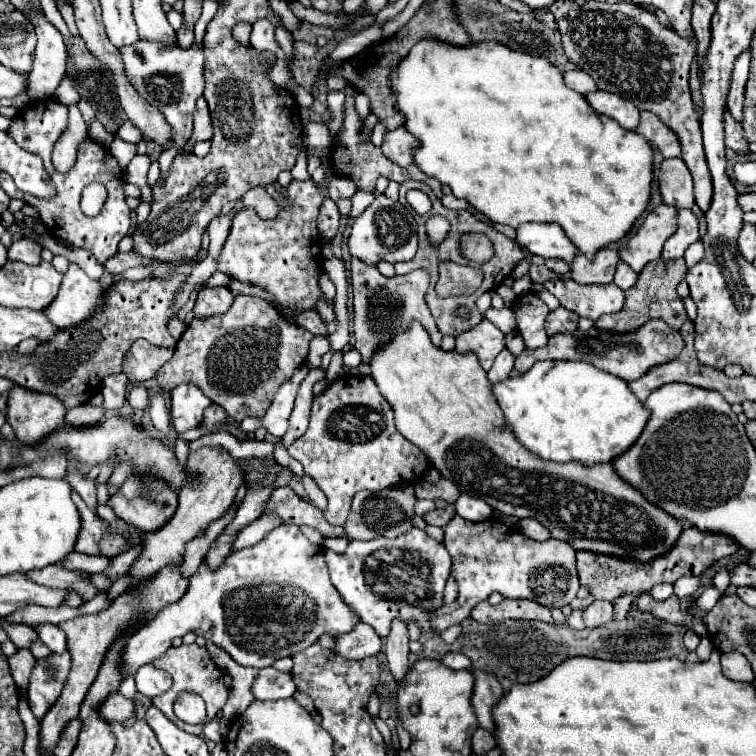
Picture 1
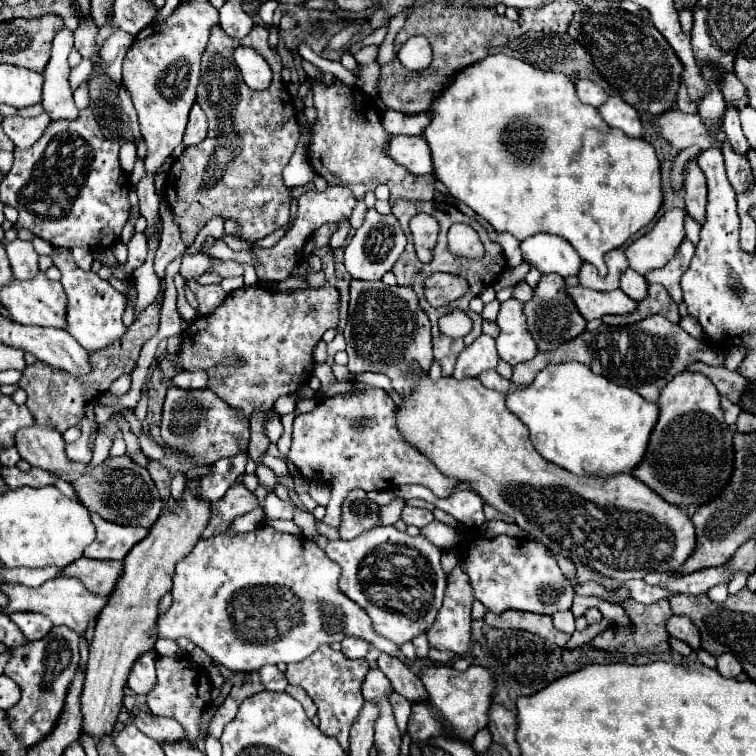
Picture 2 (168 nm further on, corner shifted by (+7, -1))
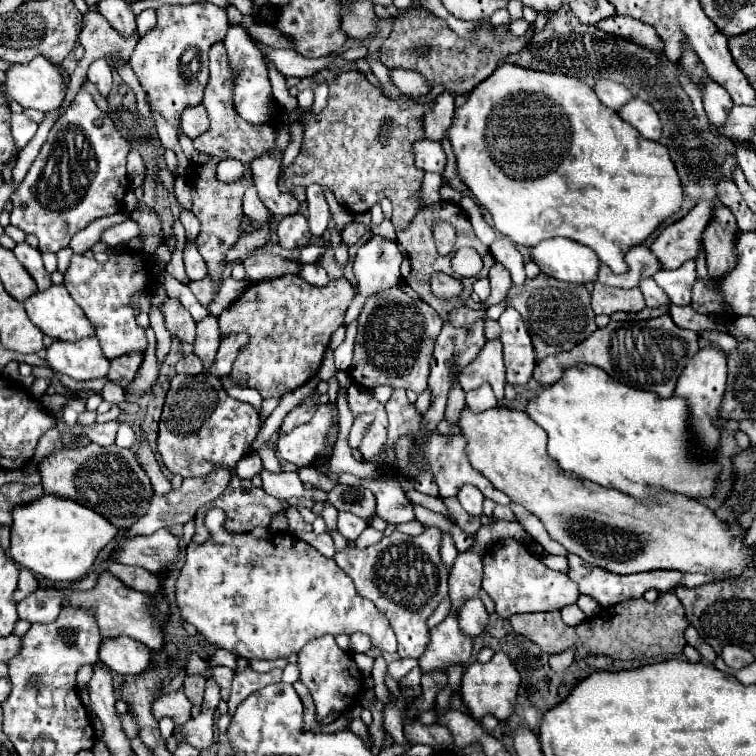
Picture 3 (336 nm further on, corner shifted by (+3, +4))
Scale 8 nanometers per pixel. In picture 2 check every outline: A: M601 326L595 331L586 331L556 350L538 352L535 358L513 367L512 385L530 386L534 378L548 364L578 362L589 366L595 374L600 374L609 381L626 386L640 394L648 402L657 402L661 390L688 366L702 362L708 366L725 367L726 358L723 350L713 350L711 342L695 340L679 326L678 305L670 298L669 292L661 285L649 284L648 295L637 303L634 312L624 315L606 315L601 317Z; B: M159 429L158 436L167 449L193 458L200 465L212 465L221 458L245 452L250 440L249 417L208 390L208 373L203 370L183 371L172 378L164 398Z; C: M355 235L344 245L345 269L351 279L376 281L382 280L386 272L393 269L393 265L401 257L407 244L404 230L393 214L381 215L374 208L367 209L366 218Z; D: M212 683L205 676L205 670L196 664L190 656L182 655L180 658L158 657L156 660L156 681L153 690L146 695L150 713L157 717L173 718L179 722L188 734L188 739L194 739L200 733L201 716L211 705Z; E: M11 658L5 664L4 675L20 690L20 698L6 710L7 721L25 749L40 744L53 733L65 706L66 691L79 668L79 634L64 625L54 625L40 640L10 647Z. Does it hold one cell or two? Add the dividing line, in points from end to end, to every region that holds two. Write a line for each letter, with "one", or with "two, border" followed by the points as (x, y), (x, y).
A: two, border (602, 323), (625, 325), (654, 314), (663, 315), (670, 321), (677, 323)
B: two, border (171, 383), (185, 389), (207, 388)
C: one
D: one
E: one

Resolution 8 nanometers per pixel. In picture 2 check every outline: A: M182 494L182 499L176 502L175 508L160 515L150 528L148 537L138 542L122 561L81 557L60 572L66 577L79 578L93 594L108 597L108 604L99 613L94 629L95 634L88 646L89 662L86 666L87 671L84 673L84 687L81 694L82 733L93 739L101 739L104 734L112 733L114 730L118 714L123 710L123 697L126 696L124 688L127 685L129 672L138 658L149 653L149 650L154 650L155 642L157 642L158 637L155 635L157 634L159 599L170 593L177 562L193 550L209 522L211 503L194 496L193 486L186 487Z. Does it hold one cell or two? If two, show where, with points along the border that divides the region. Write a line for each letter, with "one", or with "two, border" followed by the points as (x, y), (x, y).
A: two, border (122, 560), (122, 574), (116, 581), (112, 592), (107, 596)

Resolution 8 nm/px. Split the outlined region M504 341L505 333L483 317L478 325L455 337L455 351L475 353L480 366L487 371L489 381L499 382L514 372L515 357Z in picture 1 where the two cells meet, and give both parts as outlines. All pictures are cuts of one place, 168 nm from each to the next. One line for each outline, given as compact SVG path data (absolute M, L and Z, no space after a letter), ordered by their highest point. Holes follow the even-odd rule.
M483 317L478 325L455 337L455 351L473 352L478 356L480 366L490 371L496 356L505 347L505 333L502 333L492 321Z
M504 347L504 349L500 351L500 354L496 356L496 360L494 360L490 371L487 371L489 381L499 382L507 379L507 377L514 372L514 362L514 355L512 355L507 347Z

